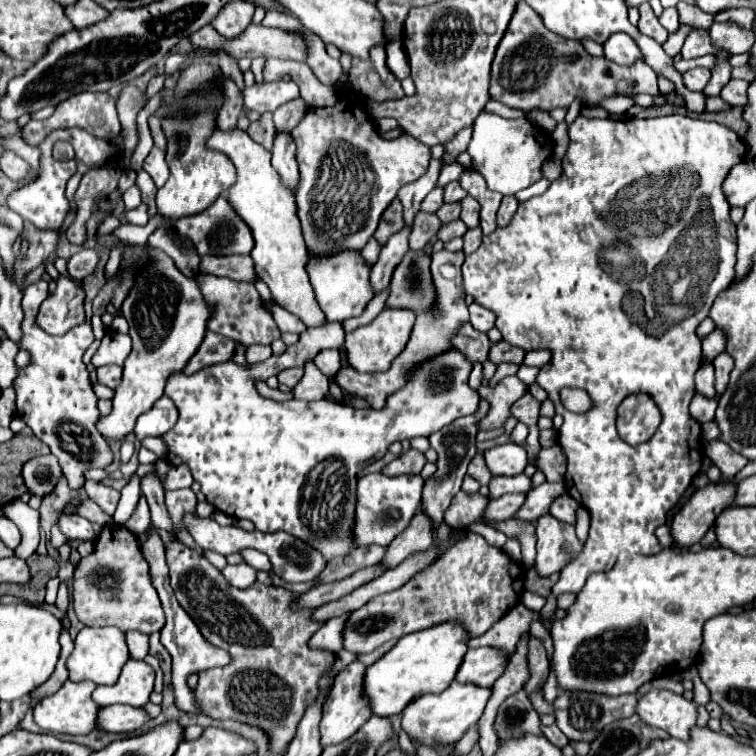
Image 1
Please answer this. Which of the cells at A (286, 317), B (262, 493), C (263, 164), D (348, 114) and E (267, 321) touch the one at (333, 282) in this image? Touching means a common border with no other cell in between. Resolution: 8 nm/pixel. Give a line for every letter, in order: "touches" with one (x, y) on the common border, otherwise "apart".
A: apart
B: touches (332, 322)
C: touches (313, 291)
D: touches (335, 254)
E: apart

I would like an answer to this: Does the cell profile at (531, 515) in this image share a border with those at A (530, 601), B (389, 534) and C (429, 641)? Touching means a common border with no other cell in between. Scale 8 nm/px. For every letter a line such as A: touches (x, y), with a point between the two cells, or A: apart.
A: apart
B: apart
C: apart

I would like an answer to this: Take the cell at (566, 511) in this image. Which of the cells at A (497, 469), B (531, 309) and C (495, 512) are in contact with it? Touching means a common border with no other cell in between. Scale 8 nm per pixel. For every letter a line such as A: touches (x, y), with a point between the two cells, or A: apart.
A: apart
B: touches (573, 498)
C: apart

